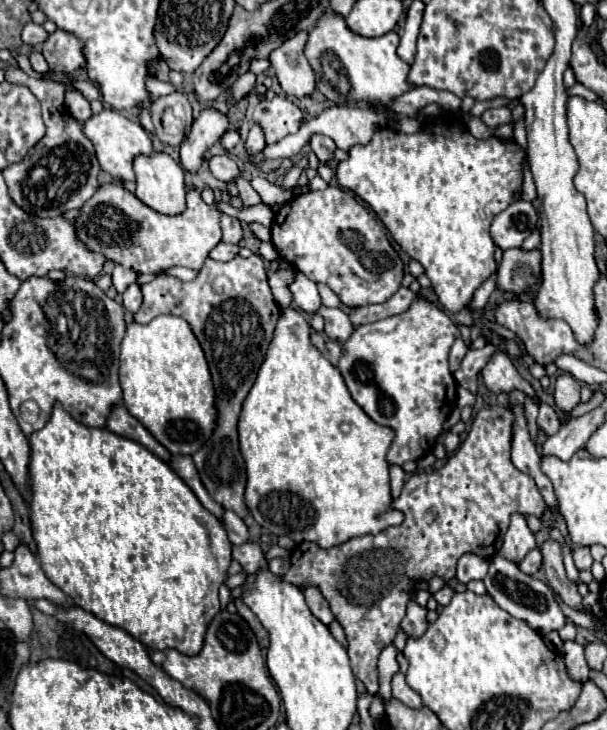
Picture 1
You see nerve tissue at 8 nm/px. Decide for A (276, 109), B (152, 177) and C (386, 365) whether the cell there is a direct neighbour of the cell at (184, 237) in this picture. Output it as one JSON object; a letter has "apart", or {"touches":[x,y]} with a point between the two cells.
{"A":"apart","B":{"touches":[162,212]},"C":"apart"}

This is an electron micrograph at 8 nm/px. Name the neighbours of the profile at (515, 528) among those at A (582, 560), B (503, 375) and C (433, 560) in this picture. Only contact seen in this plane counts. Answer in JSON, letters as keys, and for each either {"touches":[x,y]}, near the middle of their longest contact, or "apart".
{"A":"apart","B":"apart","C":{"touches":[508,526]}}

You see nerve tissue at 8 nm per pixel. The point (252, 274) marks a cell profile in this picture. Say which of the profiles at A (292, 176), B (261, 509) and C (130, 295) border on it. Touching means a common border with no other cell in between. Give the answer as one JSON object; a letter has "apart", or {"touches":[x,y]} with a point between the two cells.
{"A":"apart","B":{"touches":[240,412]},"C":{"touches":[141,301]}}

